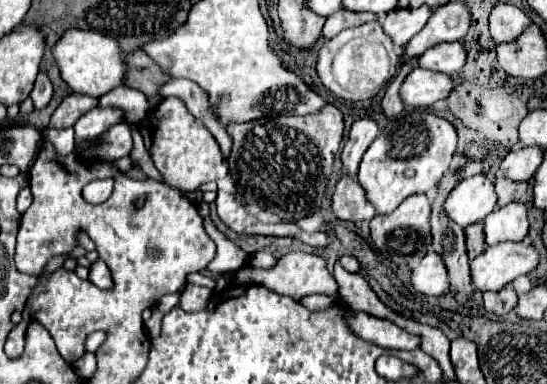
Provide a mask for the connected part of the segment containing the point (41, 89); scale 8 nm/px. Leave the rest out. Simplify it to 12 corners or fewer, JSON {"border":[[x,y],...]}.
{"border":[[43,72],[31,92],[35,110],[51,102],[53,86]]}

